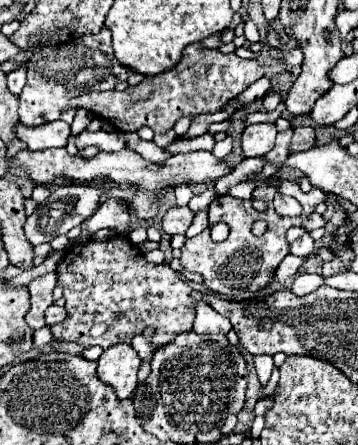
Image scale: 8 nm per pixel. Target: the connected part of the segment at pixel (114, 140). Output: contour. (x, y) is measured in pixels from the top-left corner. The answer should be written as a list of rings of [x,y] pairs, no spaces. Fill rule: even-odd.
[[[84,130],[78,138],[76,138],[76,148],[86,148],[86,146],[98,146],[100,150],[106,150],[106,152],[118,152],[122,150],[126,144],[124,136],[122,134],[116,134],[116,132],[90,132],[90,130]]]

